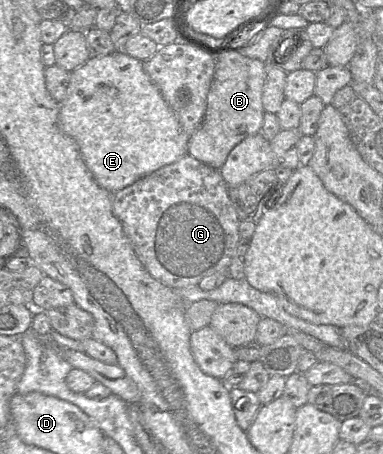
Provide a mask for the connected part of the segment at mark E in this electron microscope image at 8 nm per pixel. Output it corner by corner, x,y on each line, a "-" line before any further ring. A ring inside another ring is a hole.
124,51
89,58
71,71
66,97
59,104
59,128
76,141
95,181
111,193
132,185
188,154
190,135
182,128
159,89
144,71
143,62

